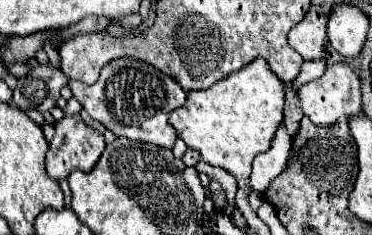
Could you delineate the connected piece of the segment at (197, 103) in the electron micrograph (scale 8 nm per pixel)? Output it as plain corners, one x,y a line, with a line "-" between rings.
258,57
236,73
230,73
210,89
190,91
186,105
170,113
170,125
178,137
190,149
196,149
200,157
216,167
222,167
238,177
236,205
240,211
250,207
250,167
258,153
270,149
270,141
282,121
284,107
284,83
268,69
268,63

